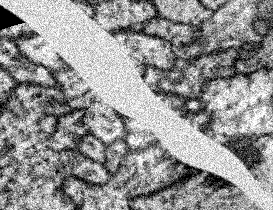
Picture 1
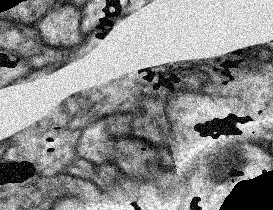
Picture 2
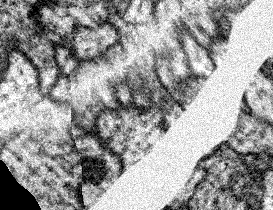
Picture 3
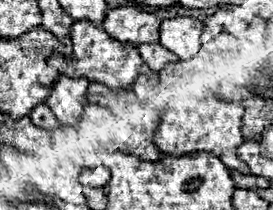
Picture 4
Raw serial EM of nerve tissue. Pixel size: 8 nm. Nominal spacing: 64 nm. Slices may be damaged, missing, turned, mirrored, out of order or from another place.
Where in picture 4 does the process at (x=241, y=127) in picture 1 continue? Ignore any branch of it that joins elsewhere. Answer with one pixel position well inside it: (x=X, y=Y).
(x=198, y=122)

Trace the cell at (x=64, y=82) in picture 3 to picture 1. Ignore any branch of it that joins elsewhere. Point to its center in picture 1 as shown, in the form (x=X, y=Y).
(x=115, y=156)

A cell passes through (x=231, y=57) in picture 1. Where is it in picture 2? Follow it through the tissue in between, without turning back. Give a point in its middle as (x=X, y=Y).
(x=156, y=120)

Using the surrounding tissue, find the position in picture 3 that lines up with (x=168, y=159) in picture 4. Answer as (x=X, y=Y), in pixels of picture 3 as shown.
(x=94, y=136)

